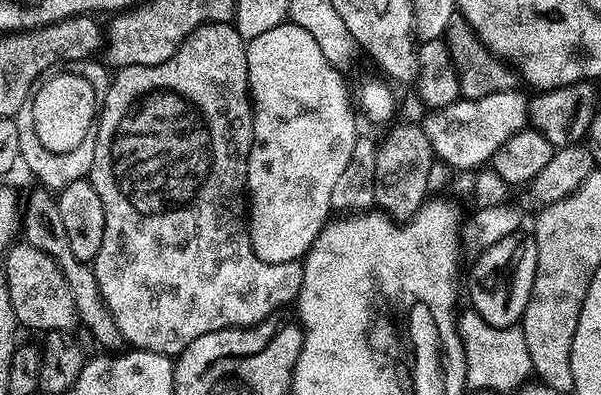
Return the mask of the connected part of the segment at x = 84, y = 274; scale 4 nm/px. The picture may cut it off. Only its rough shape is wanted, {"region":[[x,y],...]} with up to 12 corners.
{"region":[[56,196],[26,200],[21,235],[57,261],[79,323],[103,349],[125,340],[94,270],[77,261]]}

